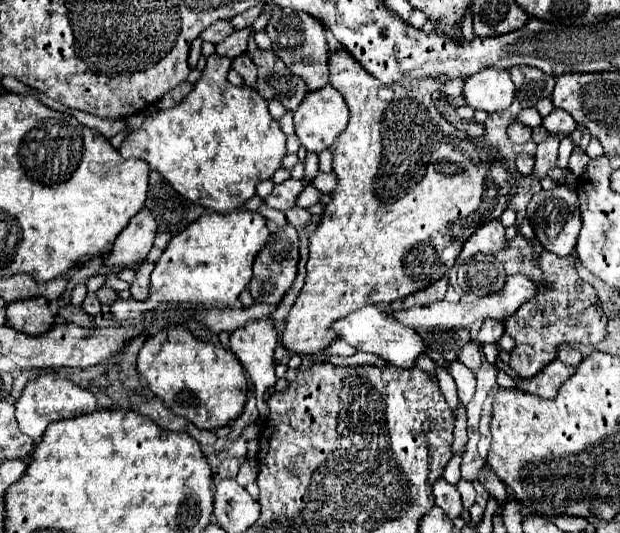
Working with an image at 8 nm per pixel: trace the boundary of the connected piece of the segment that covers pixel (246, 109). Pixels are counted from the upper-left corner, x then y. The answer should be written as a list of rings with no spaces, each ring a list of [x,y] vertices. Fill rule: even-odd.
[[[210,55],[192,93],[176,107],[146,117],[140,129],[128,133],[118,149],[124,159],[136,157],[146,161],[152,171],[158,171],[188,201],[200,203],[216,213],[232,213],[242,207],[250,197],[254,197],[256,185],[270,179],[280,169],[286,155],[286,135],[280,131],[278,121],[268,113],[268,103],[260,99],[252,87],[232,85],[226,79],[226,71],[230,71],[230,61],[220,55]]]

